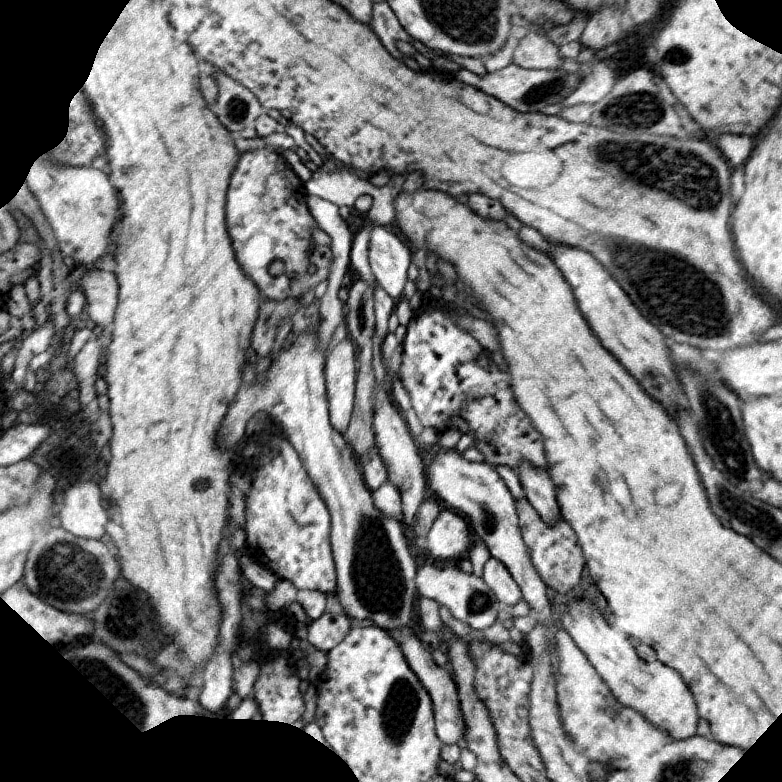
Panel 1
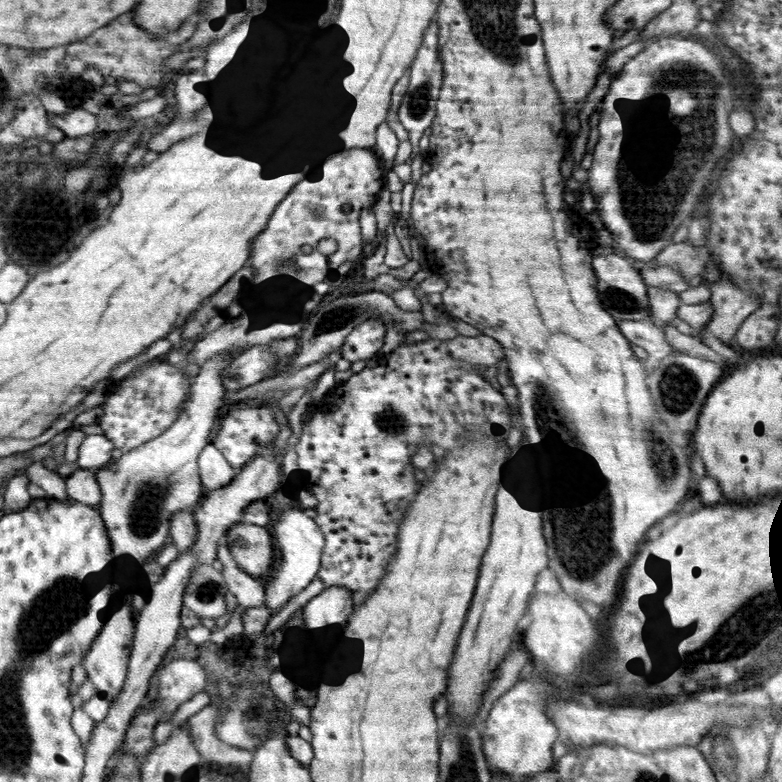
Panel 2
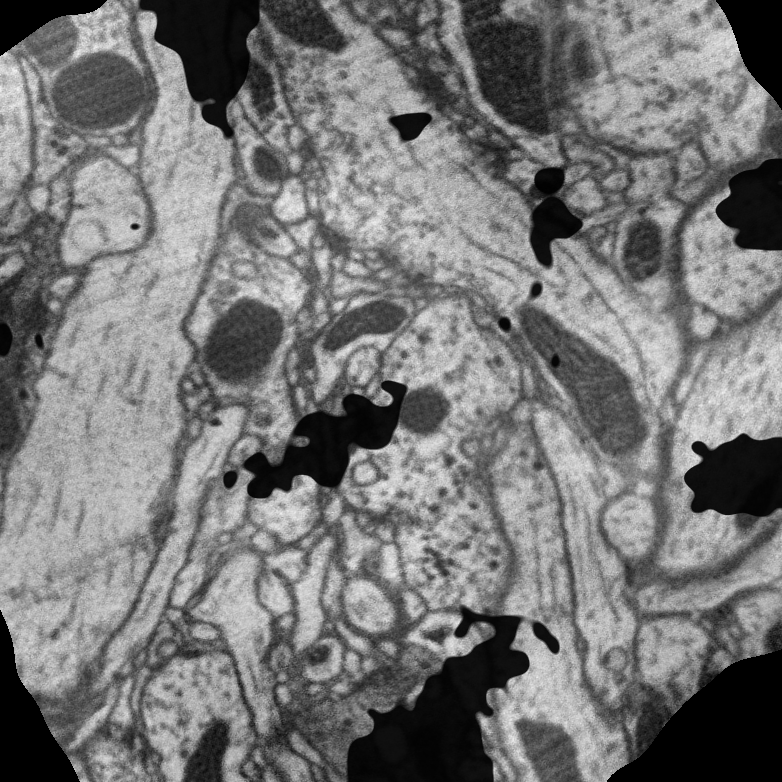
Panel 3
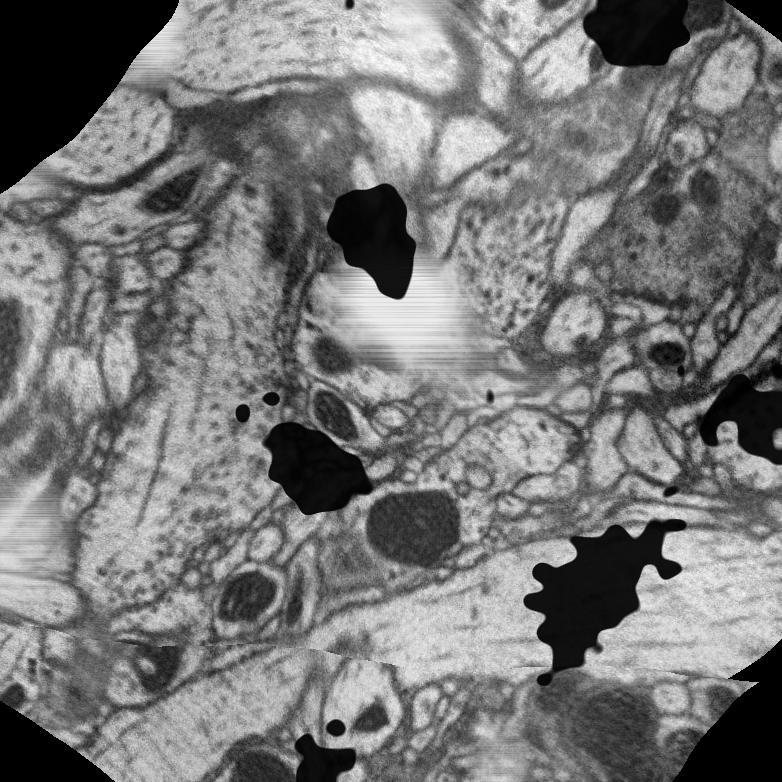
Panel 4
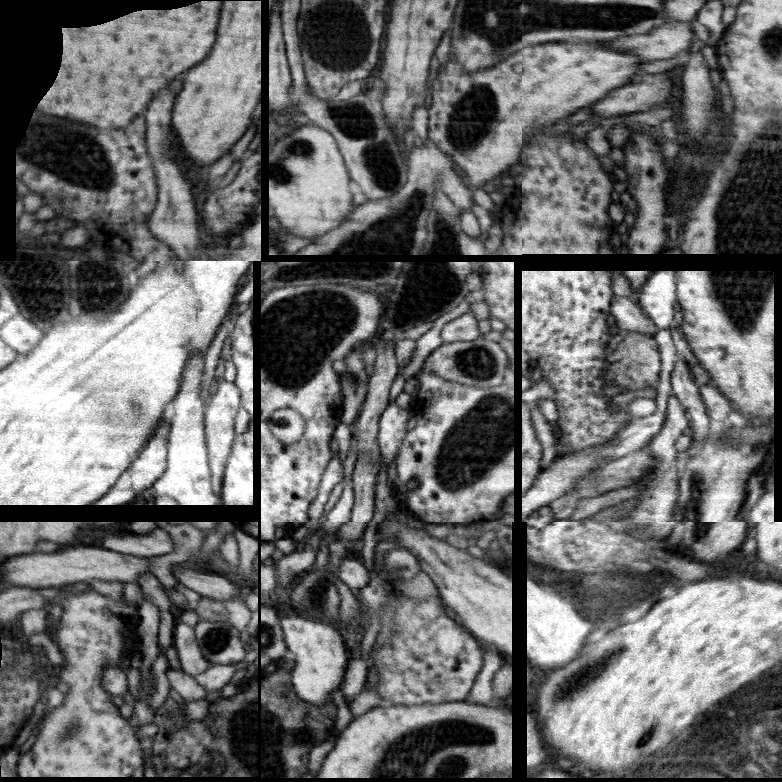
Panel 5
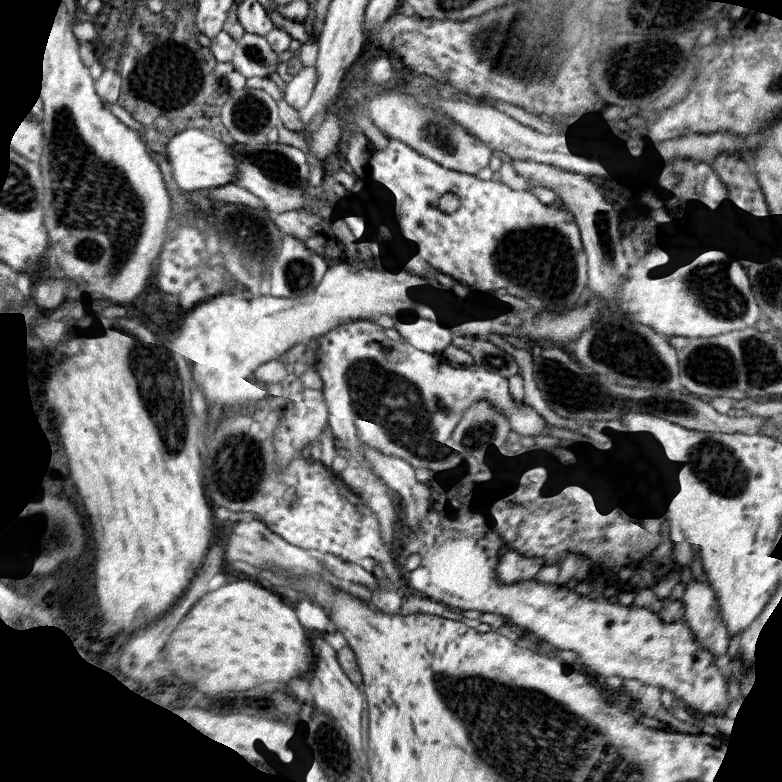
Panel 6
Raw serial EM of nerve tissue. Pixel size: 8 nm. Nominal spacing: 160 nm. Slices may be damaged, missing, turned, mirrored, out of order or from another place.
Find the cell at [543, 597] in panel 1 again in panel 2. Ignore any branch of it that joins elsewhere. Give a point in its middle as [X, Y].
[300, 543]

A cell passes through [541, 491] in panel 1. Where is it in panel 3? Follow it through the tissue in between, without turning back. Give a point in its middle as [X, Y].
[461, 645]

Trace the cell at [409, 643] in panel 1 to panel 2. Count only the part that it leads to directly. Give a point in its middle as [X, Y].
[107, 665]

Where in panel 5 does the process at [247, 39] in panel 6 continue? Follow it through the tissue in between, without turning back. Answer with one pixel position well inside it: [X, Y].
[222, 645]

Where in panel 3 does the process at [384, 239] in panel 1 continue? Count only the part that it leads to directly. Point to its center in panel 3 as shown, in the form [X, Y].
[364, 364]

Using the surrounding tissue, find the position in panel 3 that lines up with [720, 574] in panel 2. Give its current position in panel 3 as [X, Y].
[755, 382]

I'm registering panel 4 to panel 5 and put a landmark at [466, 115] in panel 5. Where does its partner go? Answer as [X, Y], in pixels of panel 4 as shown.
[175, 627]

